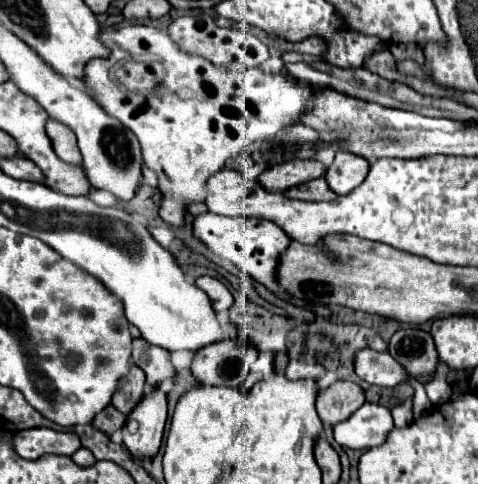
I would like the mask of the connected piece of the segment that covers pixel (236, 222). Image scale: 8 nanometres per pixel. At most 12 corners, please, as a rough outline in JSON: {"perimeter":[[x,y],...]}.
{"perimeter":[[195,217],[193,235],[215,255],[287,297],[273,283],[289,245],[259,217]]}

